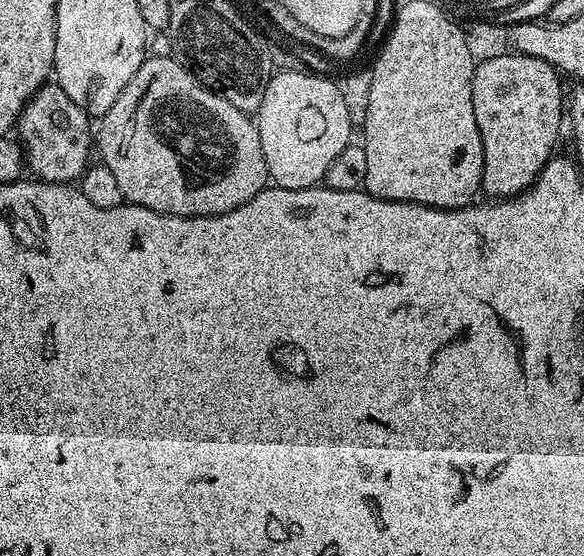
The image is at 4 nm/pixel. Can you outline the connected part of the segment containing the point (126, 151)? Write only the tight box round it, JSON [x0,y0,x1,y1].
[99,57,270,220]

